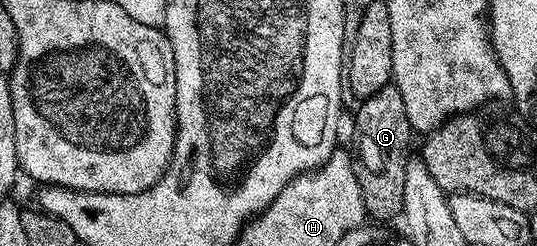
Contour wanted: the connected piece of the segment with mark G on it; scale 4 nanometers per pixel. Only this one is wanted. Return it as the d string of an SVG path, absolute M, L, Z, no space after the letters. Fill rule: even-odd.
M394 84L380 87L376 95L365 98L361 102L358 114L354 117L354 129L358 132L358 153L353 154L354 174L360 183L360 195L364 199L364 207L371 218L378 221L386 221L389 217L397 218L402 211L404 203L404 171L406 162L411 156L410 137L412 130L408 123L408 115L404 111L404 99Z

